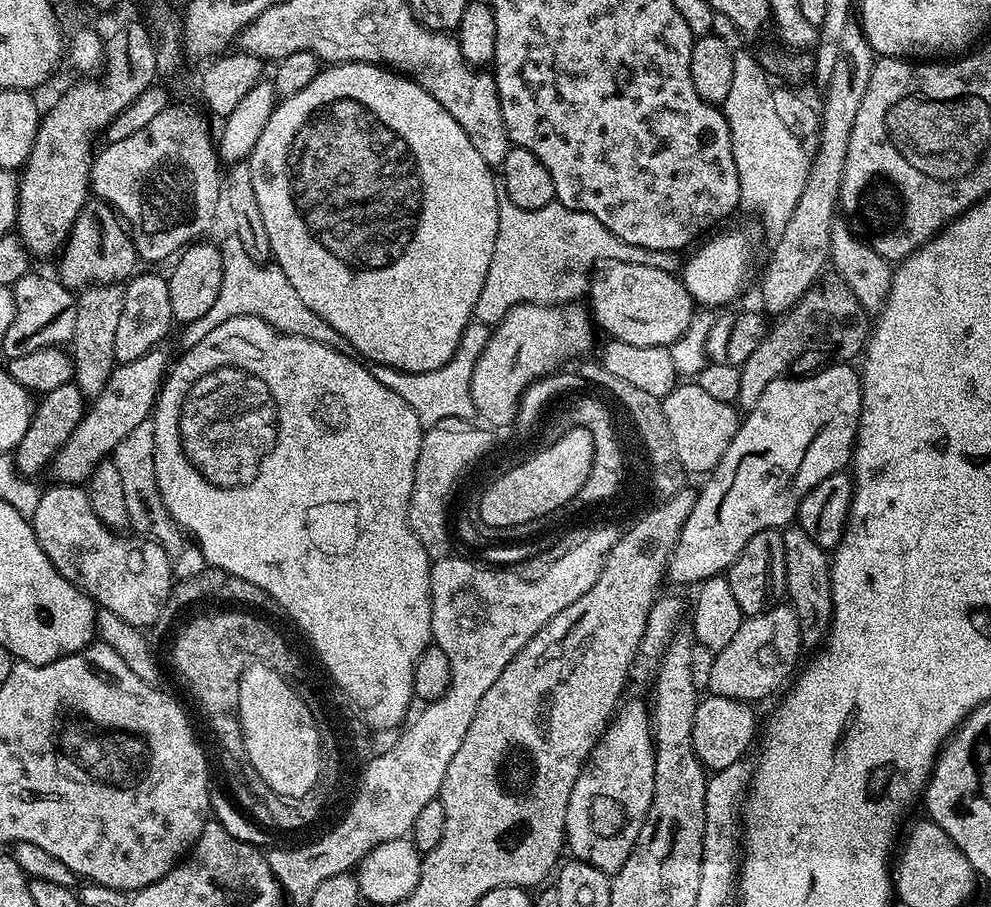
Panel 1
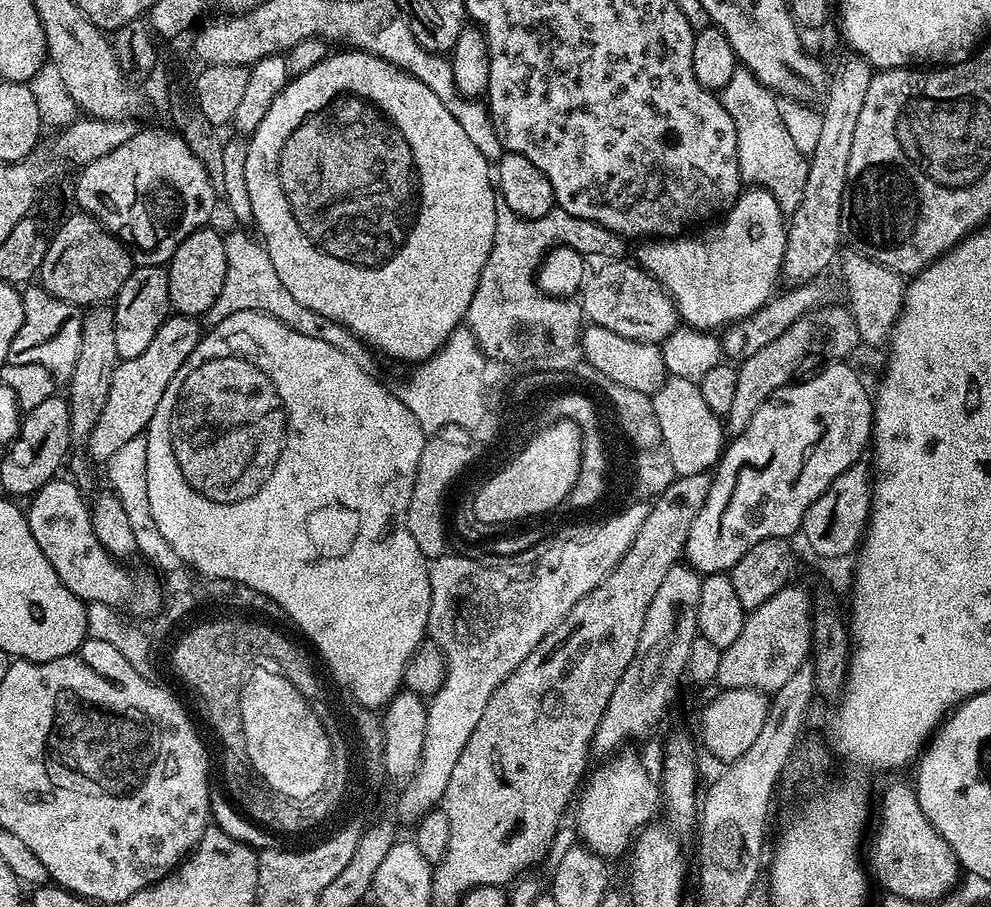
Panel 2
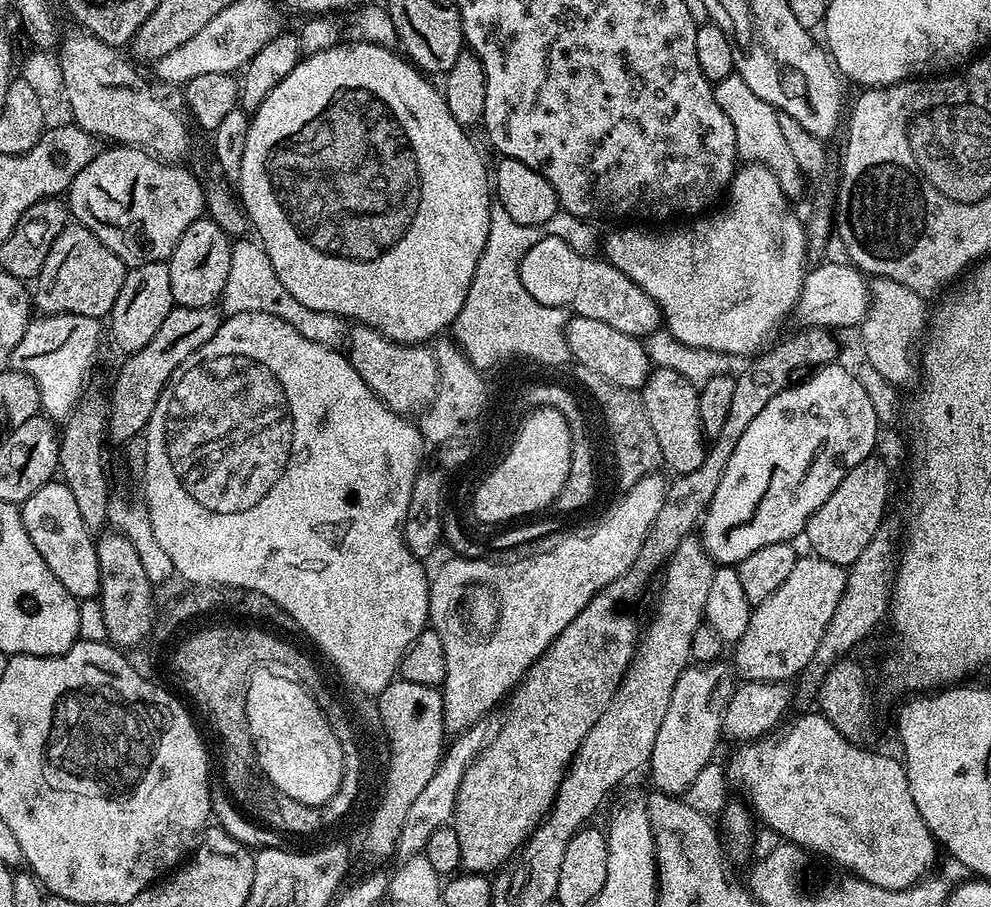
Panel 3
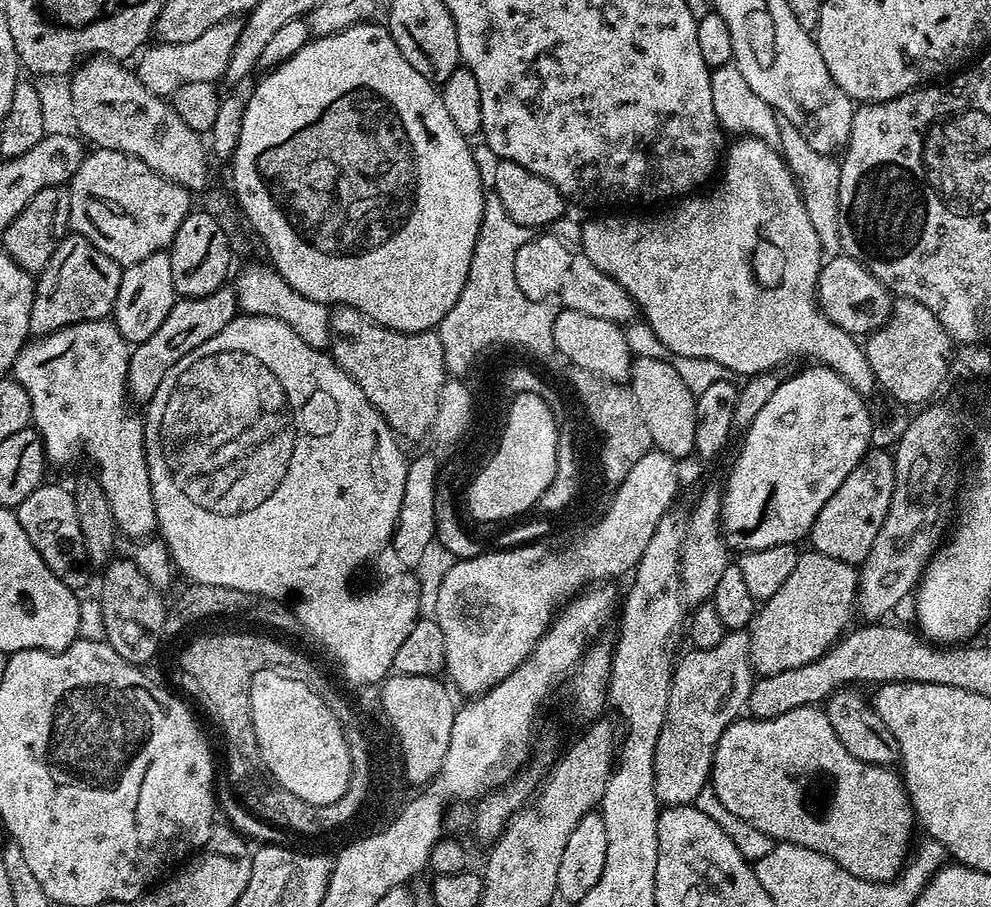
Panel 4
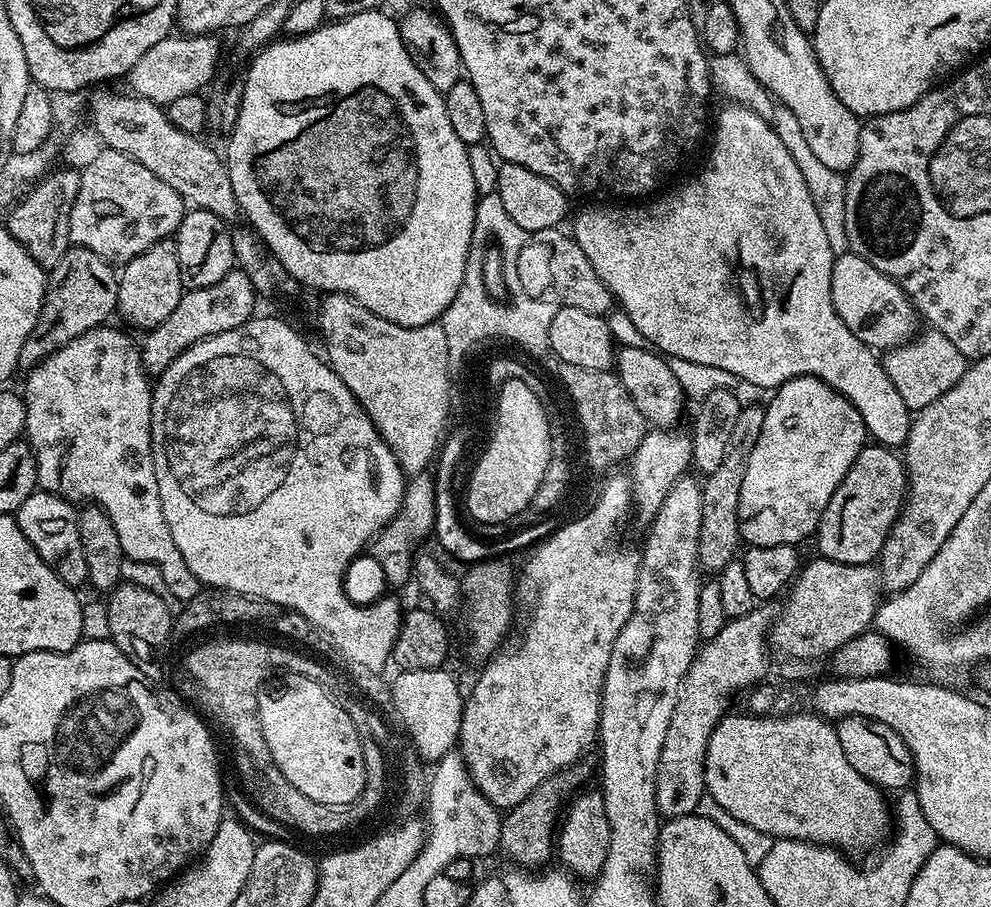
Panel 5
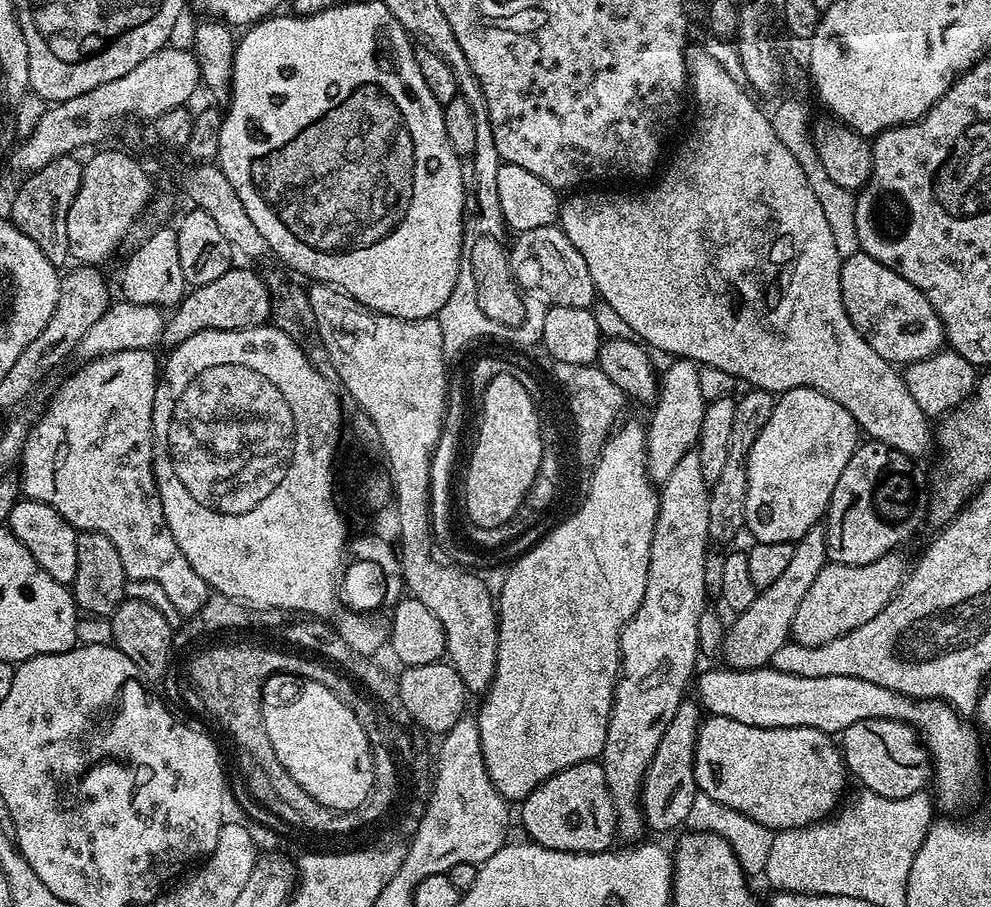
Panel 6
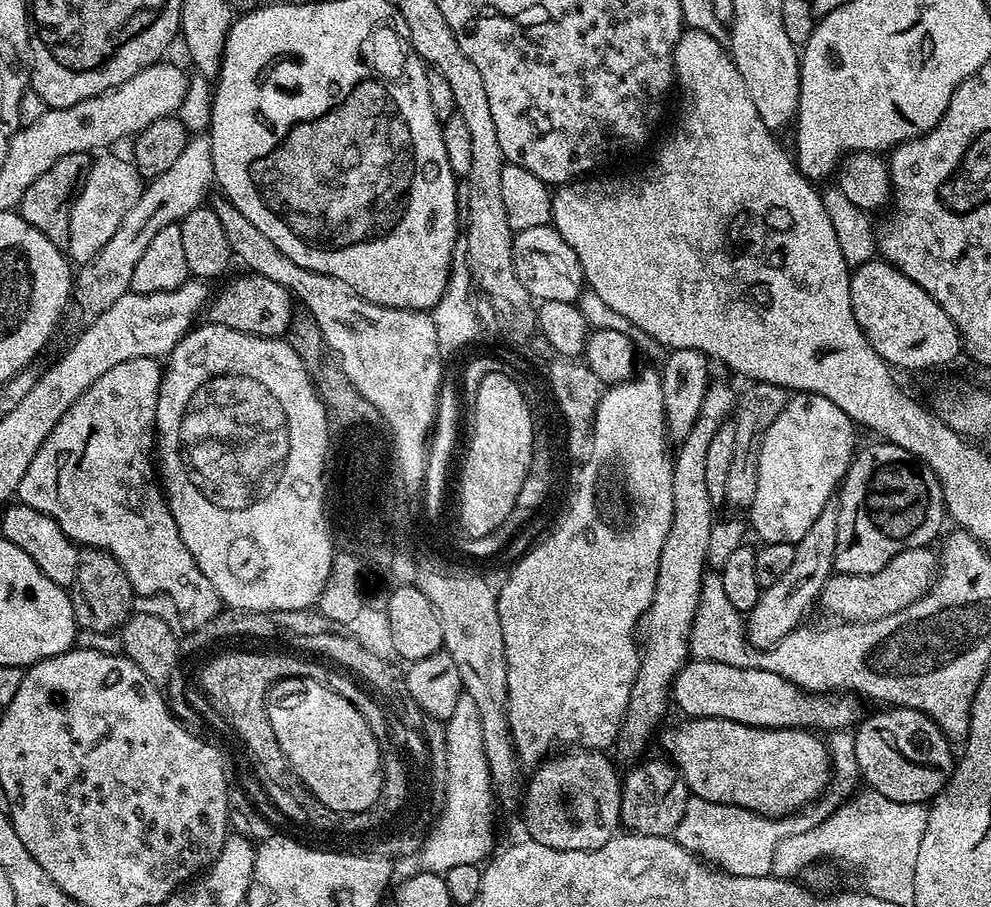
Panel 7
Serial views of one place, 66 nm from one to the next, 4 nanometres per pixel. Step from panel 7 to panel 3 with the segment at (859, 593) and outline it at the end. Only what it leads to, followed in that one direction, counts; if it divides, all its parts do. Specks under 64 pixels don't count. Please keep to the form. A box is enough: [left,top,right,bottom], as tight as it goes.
[734,554,848,682]

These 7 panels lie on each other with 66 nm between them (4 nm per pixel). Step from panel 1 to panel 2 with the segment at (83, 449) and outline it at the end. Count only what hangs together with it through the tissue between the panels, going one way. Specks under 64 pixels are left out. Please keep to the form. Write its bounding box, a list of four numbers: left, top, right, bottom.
[86,315,202,462]

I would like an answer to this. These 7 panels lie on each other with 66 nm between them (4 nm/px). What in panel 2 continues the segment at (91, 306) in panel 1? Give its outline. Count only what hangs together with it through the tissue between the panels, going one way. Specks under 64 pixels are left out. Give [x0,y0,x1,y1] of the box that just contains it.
[66,306,121,442]

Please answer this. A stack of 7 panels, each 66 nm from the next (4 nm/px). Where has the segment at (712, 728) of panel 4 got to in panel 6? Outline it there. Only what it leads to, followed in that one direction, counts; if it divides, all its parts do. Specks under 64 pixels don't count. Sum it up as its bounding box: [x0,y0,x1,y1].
[640,523,829,832]

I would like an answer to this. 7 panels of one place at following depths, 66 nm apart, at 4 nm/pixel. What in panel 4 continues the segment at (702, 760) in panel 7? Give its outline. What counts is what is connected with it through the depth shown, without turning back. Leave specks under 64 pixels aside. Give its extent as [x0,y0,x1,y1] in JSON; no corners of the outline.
[710,704,918,884]

